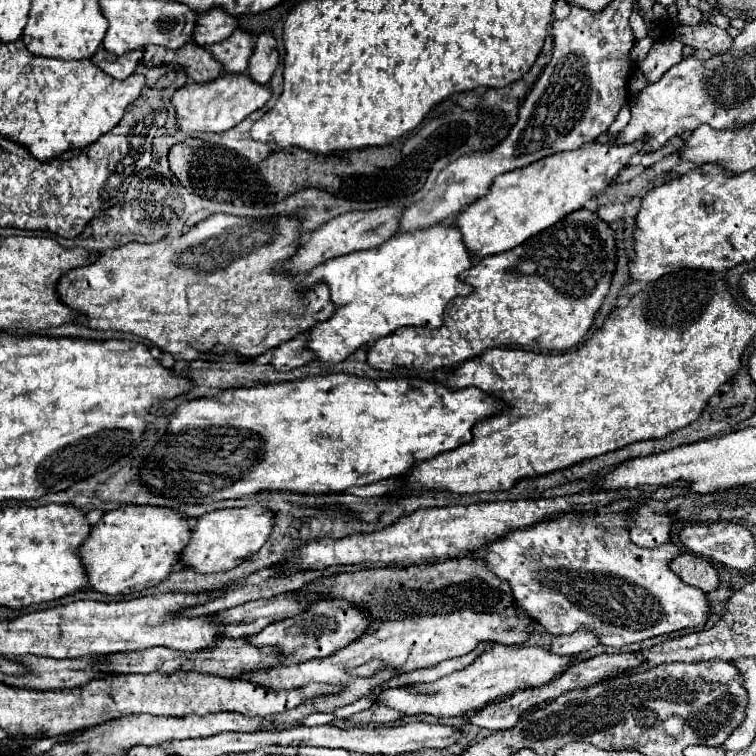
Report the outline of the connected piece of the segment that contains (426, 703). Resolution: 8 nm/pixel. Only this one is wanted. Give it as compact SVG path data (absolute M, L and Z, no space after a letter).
M494 645L462 671L454 671L432 683L412 683L404 687L384 689L374 699L374 705L386 705L390 709L400 711L404 717L414 717L414 715L434 715L438 719L462 717L518 689L538 687L548 683L556 673L562 673L568 663L570 663L570 657L560 657L540 647Z

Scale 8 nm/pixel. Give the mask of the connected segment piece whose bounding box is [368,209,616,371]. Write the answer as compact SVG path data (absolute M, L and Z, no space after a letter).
M574 211L522 245L480 259L468 273L464 273L464 283L470 283L474 293L450 301L442 327L396 329L392 335L370 345L368 363L380 371L390 371L396 365L438 369L464 363L498 345L536 349L538 343L542 353L570 349L582 343L590 333L610 291L614 271L614 229L594 211Z

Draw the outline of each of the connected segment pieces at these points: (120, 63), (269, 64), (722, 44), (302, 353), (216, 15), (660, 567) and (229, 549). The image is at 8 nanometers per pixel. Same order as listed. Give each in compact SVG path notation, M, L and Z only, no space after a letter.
M100 47L94 57L92 57L94 65L98 65L104 73L116 77L116 79L126 79L128 75L134 73L136 65L142 61L142 51L130 51L124 55L112 55L108 53L104 47Z
M262 33L256 39L256 49L254 55L250 57L250 65L248 65L248 75L256 81L256 83L270 83L272 73L278 67L278 45L276 45L276 37L272 33Z
M702 21L700 25L692 27L692 47L696 49L708 49L712 53L724 53L732 47L734 39L728 35L728 31Z
M300 333L298 337L282 343L276 347L274 355L272 355L272 365L280 371L292 369L292 367L300 367L300 365L308 365L314 359L314 353L308 349L308 335L310 333Z
M222 7L220 9L210 9L210 11L204 11L198 17L194 41L208 47L212 43L218 43L218 41L224 41L226 37L230 37L230 33L236 27L238 27L238 17L230 15Z
M632 511L616 515L562 515L558 519L536 523L528 529L508 531L498 541L484 545L466 555L480 559L492 575L506 581L512 589L514 603L530 619L542 623L548 633L570 635L576 631L592 631L600 645L624 647L656 635L666 635L680 629L694 629L708 617L708 601L700 589L686 585L672 569L670 563L680 555L676 543L666 543L658 549L640 549L630 539L630 525L634 523Z
M250 505L250 507L240 507L240 509L218 509L212 513L202 515L196 525L192 527L192 541L186 545L182 553L182 561L196 571L228 571L240 561L252 557L270 537L274 529L276 513L272 509L262 507L262 505Z

